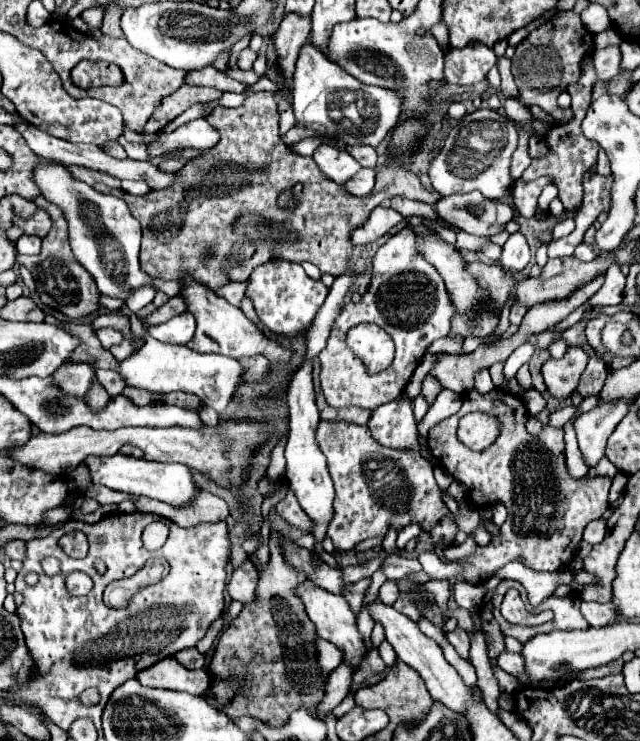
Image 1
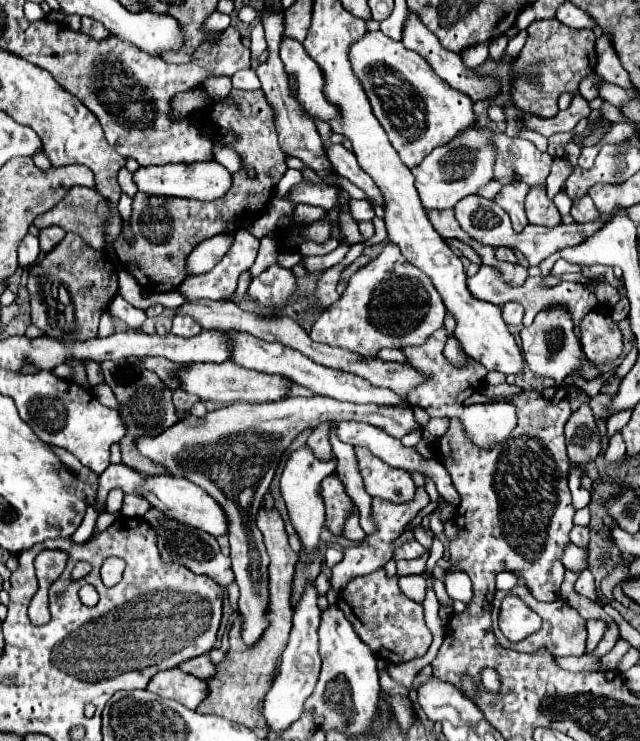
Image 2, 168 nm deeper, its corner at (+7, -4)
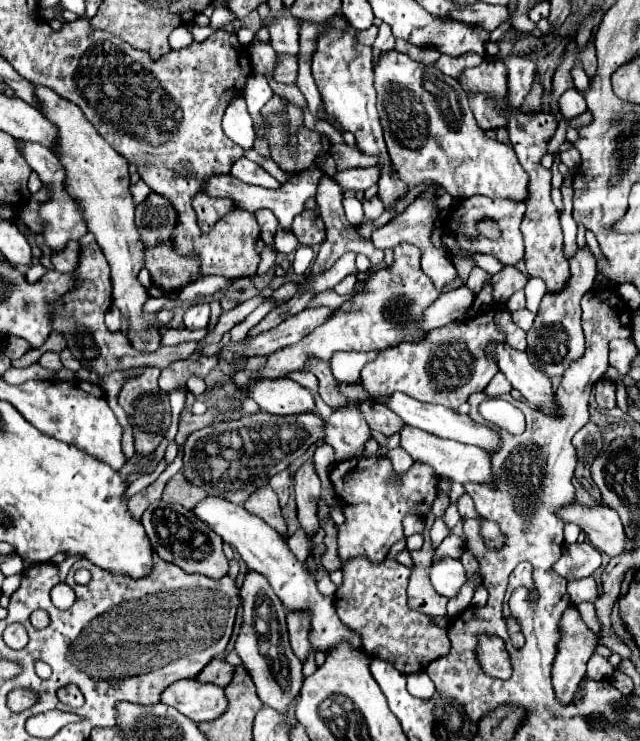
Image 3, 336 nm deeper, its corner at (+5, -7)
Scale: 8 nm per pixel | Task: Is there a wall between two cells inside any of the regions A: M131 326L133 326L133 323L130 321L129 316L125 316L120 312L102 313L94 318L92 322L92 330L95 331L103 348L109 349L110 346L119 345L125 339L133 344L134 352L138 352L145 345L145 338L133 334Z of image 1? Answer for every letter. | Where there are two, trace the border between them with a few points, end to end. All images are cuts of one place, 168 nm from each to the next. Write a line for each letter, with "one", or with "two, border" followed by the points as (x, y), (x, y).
A: two, border (95, 331), (99, 327), (110, 326), (116, 329), (124, 338)

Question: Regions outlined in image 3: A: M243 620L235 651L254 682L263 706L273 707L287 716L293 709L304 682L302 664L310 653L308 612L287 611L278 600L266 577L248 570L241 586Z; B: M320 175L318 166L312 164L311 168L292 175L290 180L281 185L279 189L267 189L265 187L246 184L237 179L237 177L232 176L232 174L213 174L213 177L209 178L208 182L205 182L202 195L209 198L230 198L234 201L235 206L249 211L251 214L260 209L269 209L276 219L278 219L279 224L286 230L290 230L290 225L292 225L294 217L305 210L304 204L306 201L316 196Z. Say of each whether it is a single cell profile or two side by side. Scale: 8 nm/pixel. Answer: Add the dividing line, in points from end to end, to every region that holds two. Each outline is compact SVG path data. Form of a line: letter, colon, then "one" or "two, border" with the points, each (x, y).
A: two, border (287, 611), (285, 618), (289, 645), (301, 664)
B: one

